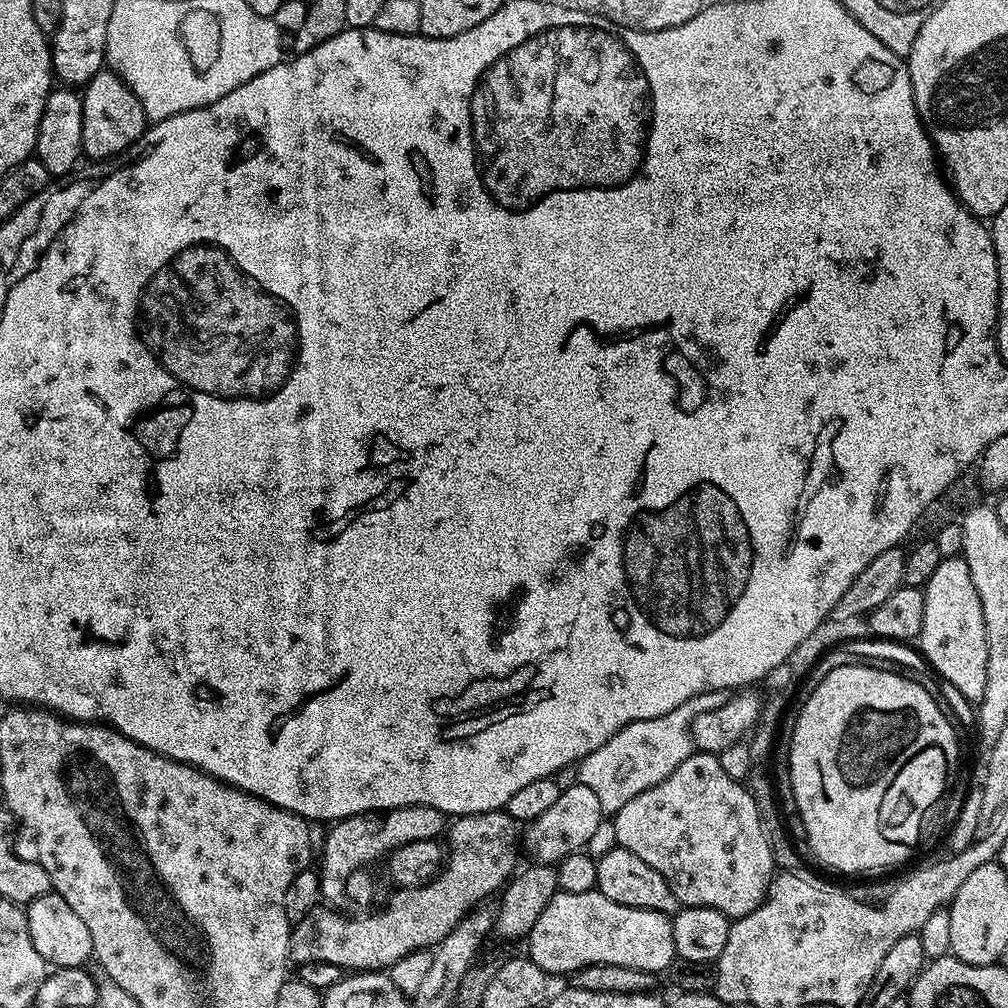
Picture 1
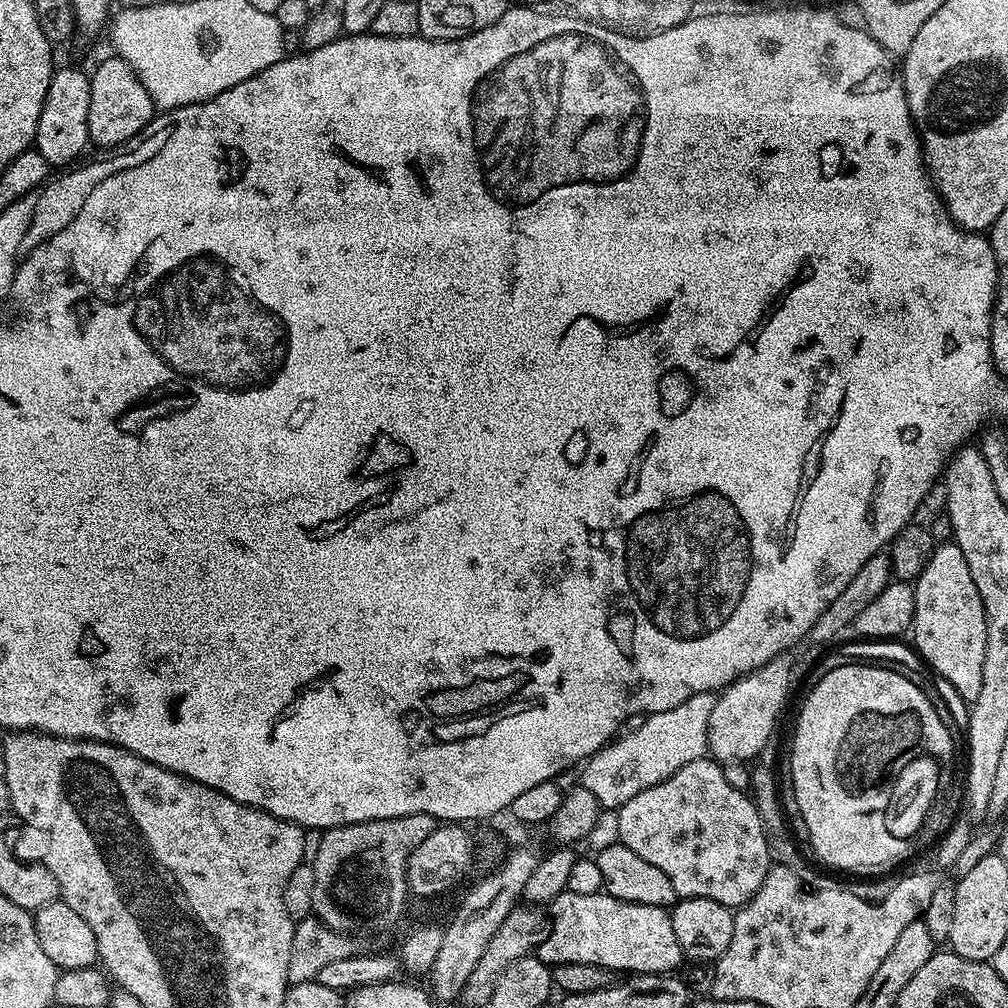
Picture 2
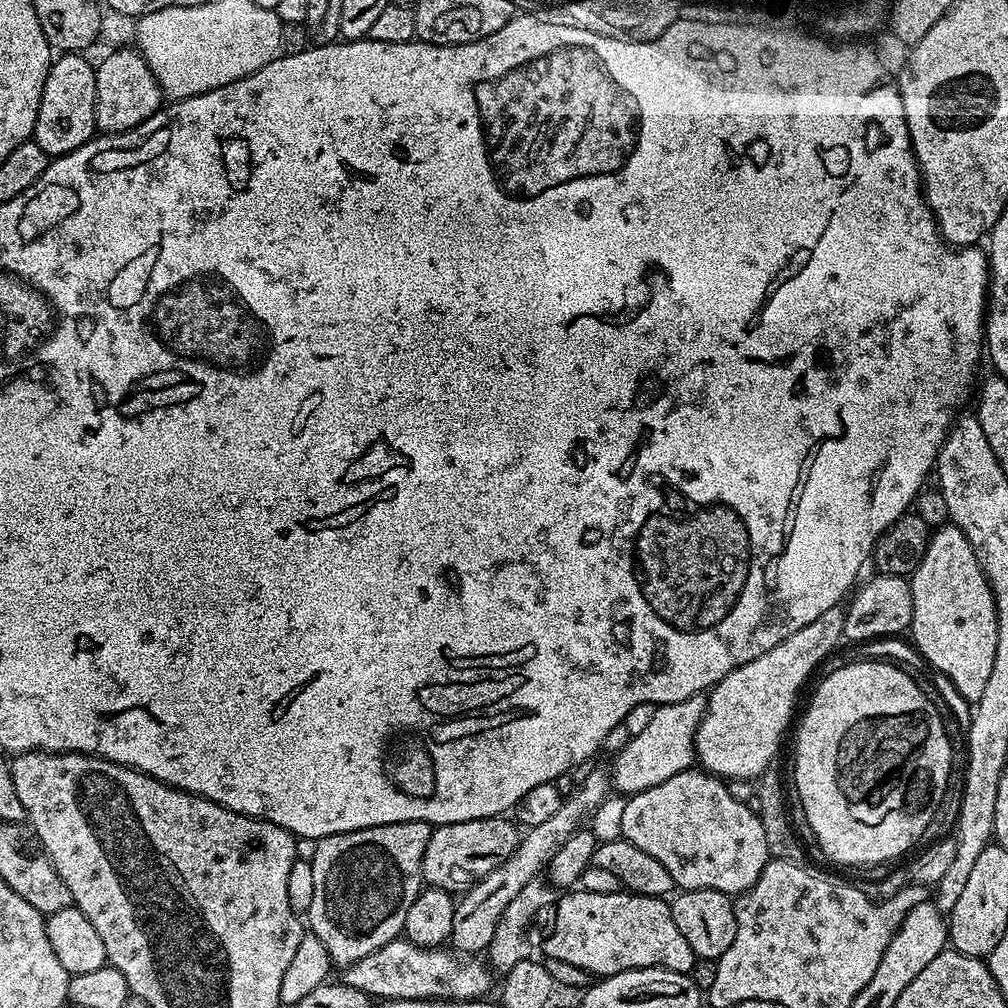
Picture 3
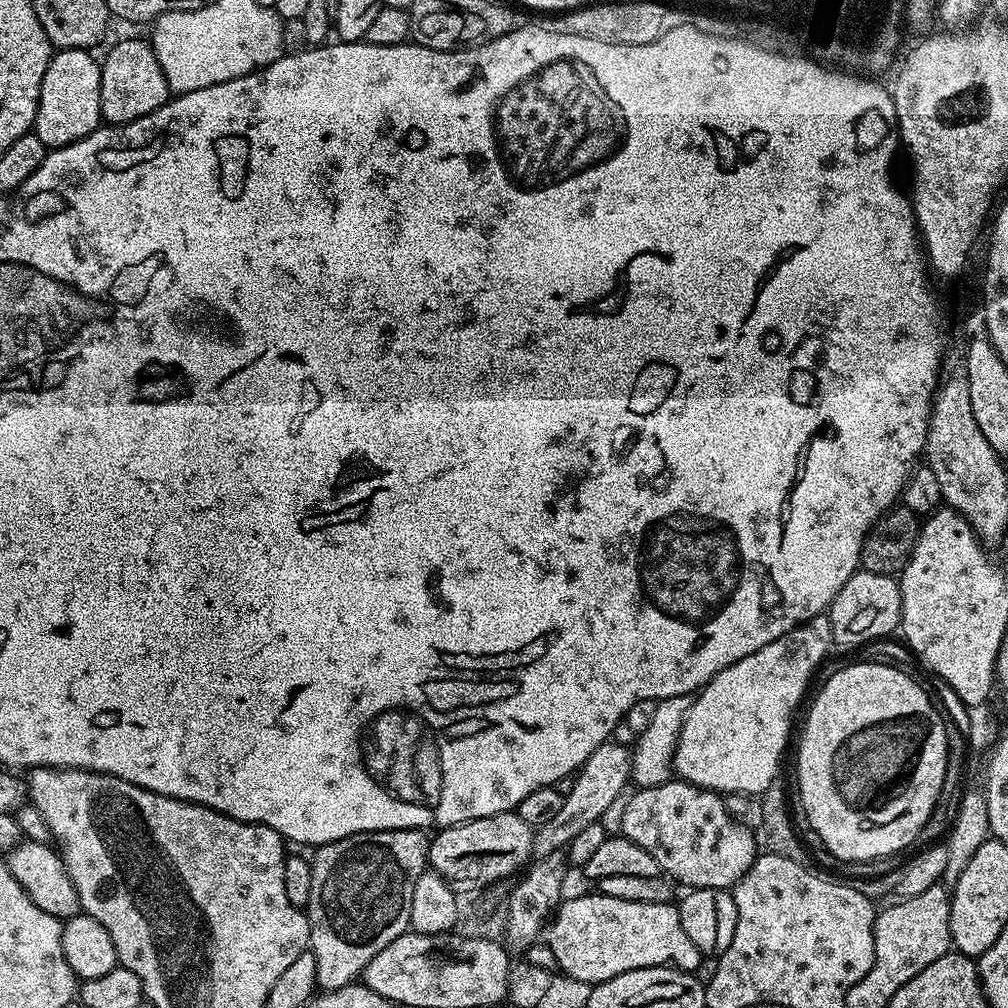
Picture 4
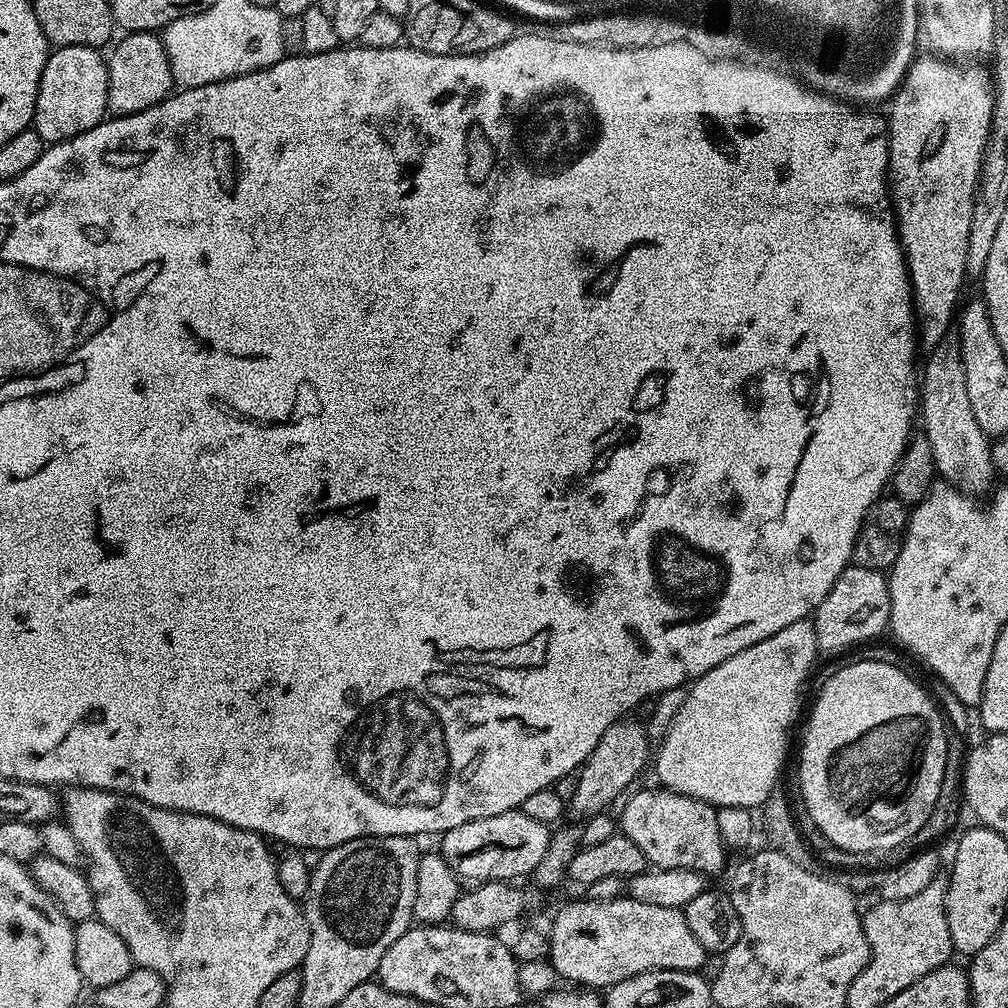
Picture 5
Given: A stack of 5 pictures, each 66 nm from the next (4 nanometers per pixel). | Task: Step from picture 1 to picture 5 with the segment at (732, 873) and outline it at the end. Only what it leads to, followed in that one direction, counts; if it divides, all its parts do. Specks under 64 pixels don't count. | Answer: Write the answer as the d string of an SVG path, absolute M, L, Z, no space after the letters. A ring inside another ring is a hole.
M644 786L641 787L638 794L634 794L634 798L630 798L626 810L618 817L618 824L623 835L628 836L630 842L634 842L634 846L638 846L638 850L642 850L642 854L648 859L648 863L653 869L685 868L701 872L705 878L718 875L723 870L729 853L720 839L718 818L716 817L717 809L706 803L705 800L690 798L681 792L659 791L655 792L654 789Z

